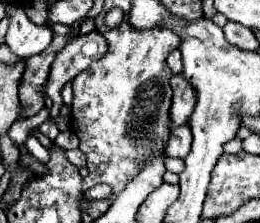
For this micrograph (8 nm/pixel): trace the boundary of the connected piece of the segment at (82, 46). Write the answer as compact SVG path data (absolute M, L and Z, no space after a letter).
M91 31L89 35L77 35L61 53L57 53L51 65L45 91L47 97L51 97L53 101L54 110L50 110L50 118L56 122L59 131L70 129L69 120L60 116L63 85L69 83L81 71L85 71L93 61L101 59L105 53L107 53L107 41L97 31Z

